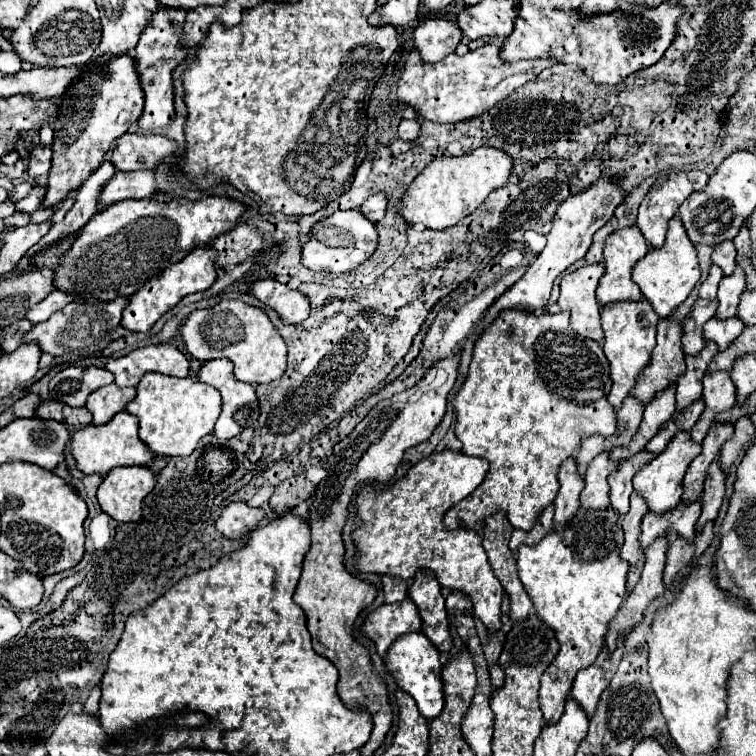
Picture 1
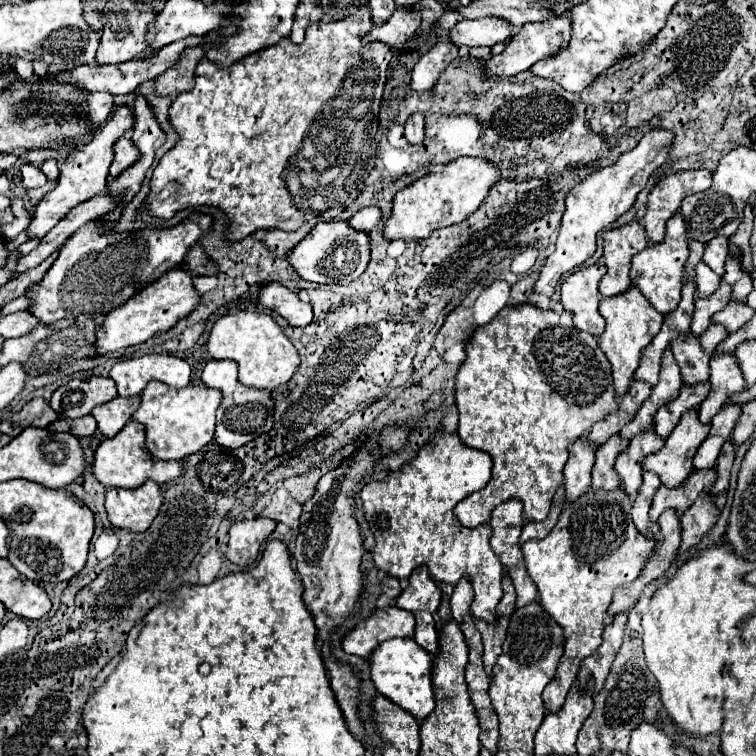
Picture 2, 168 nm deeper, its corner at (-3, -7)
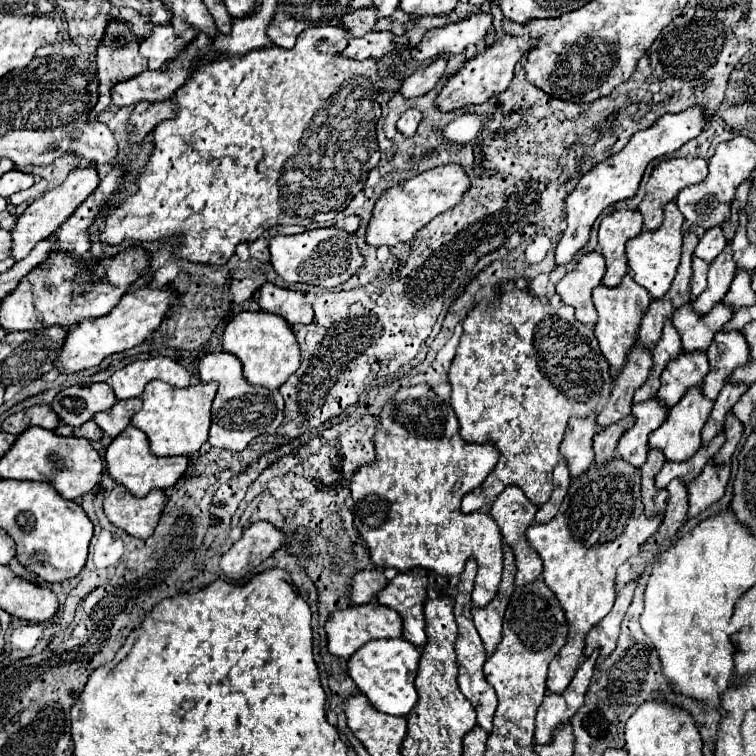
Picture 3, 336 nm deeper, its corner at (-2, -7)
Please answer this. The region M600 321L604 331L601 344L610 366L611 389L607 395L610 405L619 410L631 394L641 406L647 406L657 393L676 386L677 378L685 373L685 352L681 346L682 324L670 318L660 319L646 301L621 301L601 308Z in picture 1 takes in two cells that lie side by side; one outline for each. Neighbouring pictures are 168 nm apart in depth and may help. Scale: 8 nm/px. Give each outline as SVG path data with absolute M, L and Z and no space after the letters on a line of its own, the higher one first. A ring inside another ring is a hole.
M621 301L601 308L600 321L604 331L604 343L601 344L610 366L611 389L607 395L610 405L619 410L623 401L630 395L637 378L651 362L651 354L656 345L659 316L646 301Z
M670 318L660 319L657 324L656 345L651 354L651 362L640 373L637 383L631 389L631 396L647 406L657 393L676 386L677 378L685 373L685 352L681 346L682 324Z

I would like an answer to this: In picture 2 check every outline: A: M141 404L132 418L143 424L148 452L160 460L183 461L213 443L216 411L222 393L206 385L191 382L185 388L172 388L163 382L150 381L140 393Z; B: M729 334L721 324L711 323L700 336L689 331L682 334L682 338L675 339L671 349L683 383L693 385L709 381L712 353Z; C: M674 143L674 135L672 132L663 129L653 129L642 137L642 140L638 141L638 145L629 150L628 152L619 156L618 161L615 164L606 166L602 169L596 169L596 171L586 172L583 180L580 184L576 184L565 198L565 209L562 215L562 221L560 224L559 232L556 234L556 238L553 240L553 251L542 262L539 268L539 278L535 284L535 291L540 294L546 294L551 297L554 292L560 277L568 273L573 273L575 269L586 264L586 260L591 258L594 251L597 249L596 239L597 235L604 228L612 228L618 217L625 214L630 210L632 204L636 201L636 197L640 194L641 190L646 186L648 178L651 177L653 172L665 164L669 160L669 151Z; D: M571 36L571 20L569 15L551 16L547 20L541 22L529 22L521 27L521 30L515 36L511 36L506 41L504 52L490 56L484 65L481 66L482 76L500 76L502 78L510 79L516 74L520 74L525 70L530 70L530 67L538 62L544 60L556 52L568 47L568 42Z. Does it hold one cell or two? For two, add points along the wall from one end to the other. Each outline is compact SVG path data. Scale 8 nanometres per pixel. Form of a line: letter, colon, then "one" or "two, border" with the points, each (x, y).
A: one
B: one
C: one
D: one

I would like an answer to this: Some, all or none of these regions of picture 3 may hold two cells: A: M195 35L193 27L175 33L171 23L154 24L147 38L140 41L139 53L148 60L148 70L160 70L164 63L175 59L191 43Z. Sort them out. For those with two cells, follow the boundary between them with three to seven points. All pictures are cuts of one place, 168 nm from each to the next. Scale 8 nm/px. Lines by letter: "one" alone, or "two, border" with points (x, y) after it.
A: one

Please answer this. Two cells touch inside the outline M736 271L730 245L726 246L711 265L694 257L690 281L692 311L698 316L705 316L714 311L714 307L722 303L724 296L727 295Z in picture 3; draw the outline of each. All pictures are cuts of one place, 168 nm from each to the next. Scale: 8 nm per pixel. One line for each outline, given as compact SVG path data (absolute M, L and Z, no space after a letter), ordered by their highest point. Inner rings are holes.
M727 245L723 253L709 265L707 290L699 296L692 297L690 301L692 311L698 316L705 316L714 311L714 307L722 303L724 296L727 295L736 271L730 245Z
M697 257L692 259L692 277L690 281L690 290L692 297L699 296L708 288L708 270L709 265Z

